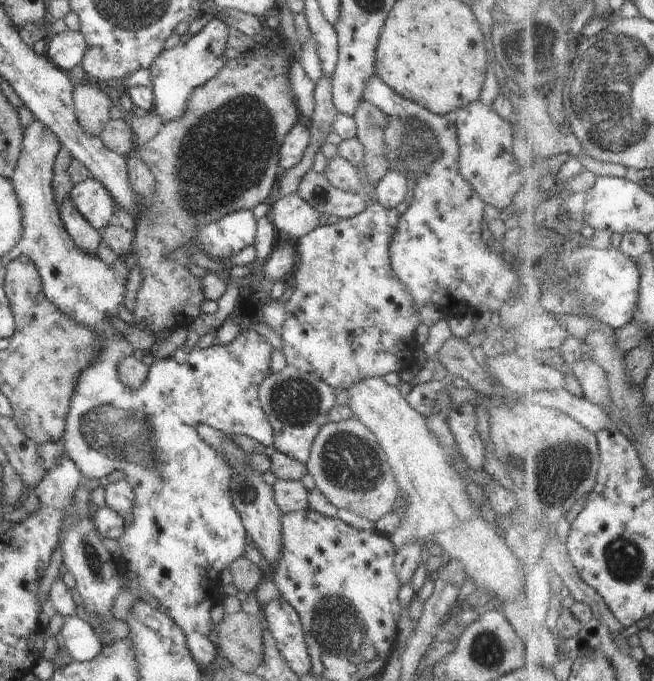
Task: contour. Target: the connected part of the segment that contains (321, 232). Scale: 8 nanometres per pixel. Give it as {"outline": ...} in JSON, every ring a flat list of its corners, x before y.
{"outline":[[378,202,368,204,367,208,358,215,348,219,342,219,334,225,318,226,304,237,298,237,297,252,298,267,295,269,296,279,293,294,290,300,285,304,285,322,281,329,280,336,284,341,284,356,286,361,291,366,298,368,308,373,313,373,326,382,330,387,333,387,336,392,348,389,355,381,362,377,384,377,390,372,400,373,405,367,412,367,416,364,416,350,419,345,415,340,414,330,419,325,418,312,411,304,410,294,406,288,397,280,397,277,391,272,389,262,389,243,391,237,395,234,397,225,399,224,399,215,396,209,383,208]]}

